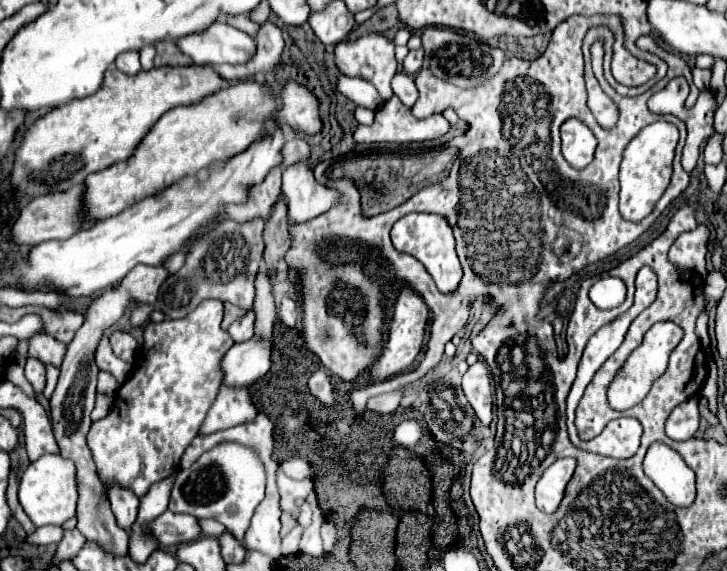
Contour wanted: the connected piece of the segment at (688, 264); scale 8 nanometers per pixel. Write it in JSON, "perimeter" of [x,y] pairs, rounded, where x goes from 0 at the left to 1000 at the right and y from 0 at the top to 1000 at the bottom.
{"perimeter":[[[961,392],[961,399],[937,410],[920,436],[920,455],[928,459],[928,464],[937,473],[959,476],[964,489],[970,489],[974,482],[970,450],[975,410],[978,406],[972,392]]]}

